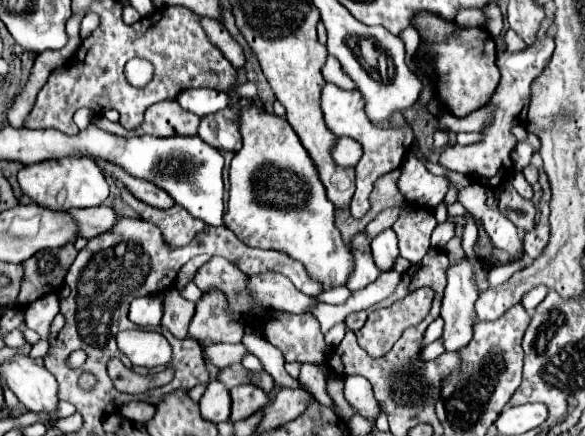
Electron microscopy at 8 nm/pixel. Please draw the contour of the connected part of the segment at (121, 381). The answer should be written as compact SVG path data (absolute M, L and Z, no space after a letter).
M111 358L107 370L109 370L109 376L111 376L115 388L121 390L121 392L127 392L127 394L141 394L141 392L147 392L151 388L165 386L173 378L171 368L163 370L163 372L159 372L155 376L139 376L137 372L127 368L119 358Z

